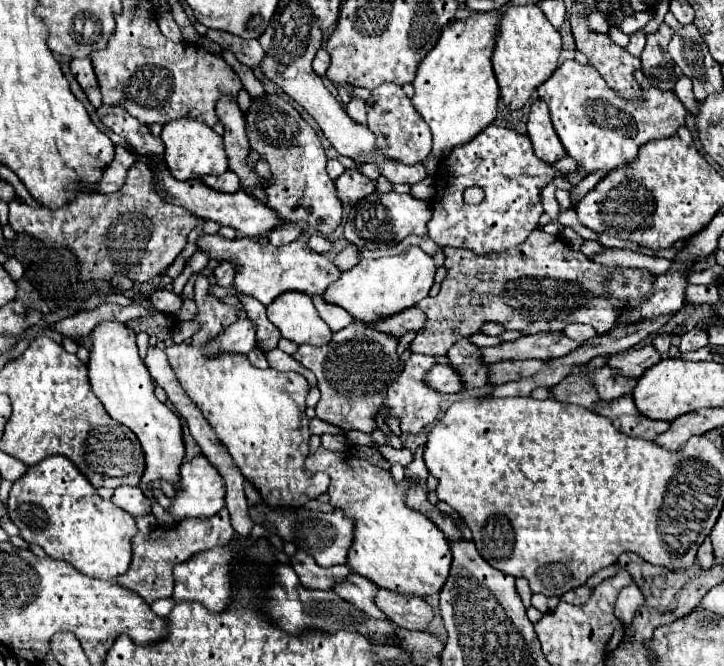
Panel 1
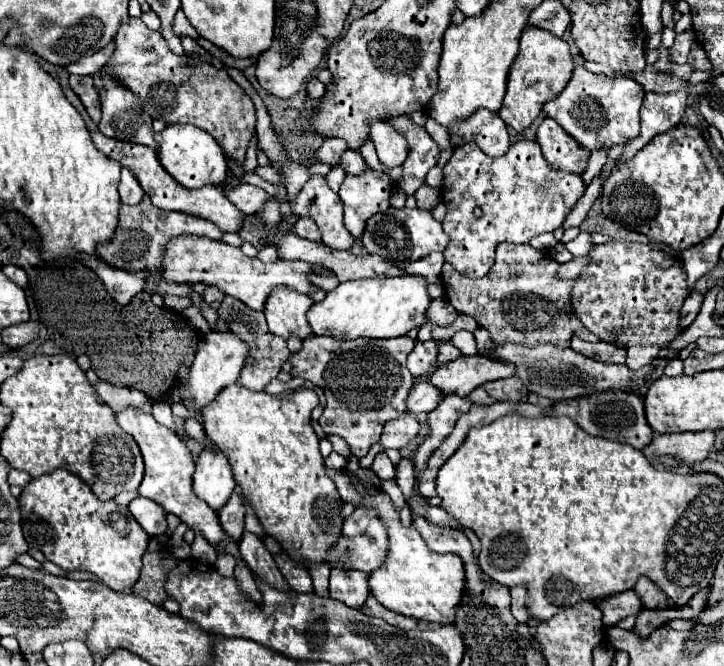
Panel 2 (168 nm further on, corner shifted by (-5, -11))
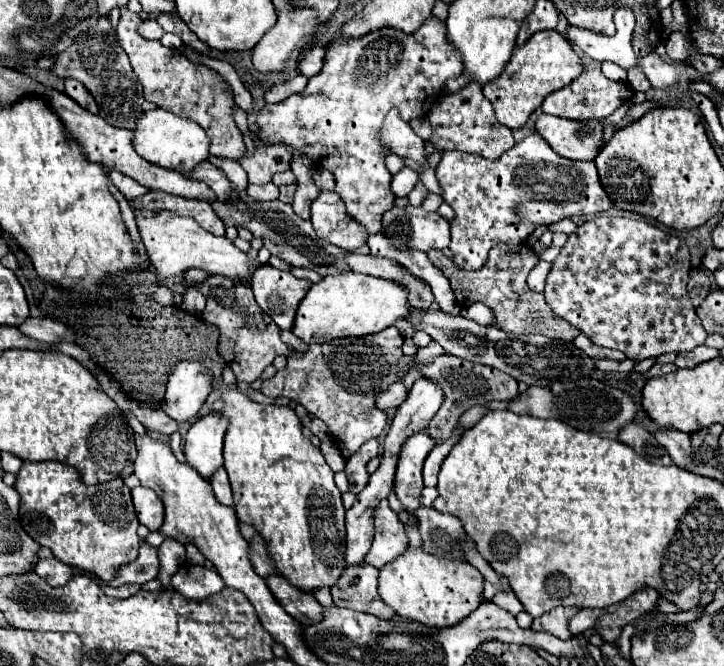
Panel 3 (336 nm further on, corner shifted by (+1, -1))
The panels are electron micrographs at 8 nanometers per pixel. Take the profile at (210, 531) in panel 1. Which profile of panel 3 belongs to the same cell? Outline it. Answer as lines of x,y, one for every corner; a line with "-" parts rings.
219,469
211,479
209,479
211,487
213,487
213,493
217,497
217,501
221,505
227,505
227,507
233,507
233,493
231,493
231,485
229,485
229,479
227,479
227,473
225,469

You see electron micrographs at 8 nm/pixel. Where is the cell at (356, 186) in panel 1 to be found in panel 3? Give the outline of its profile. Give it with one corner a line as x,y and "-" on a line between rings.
433,15
411,35
393,27
381,27
357,39
341,37
327,47
323,69
319,75
309,79
303,93
267,105
257,115
259,137
267,141
271,149
255,149
253,155
247,153
239,159
249,175
249,183
269,183
275,173
287,171
291,149
303,151
315,161
315,165
333,171
337,183
335,193
343,199
347,213
367,229
367,245
371,253
393,259
407,267
415,277
427,281
435,295
435,303
449,315
459,315
461,307
457,307
455,295
443,273
425,253
401,253
383,237
381,215
393,207
395,195
391,191
393,175
383,163
383,157
389,151
379,143
379,129
391,107
397,107
405,121
425,117
437,101
435,97
439,97
443,83
457,77
459,71
461,57
453,53
445,39
445,23

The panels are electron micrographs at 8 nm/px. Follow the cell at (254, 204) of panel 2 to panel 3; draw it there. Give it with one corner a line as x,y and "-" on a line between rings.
265,183
265,185
249,185
247,187
247,195
257,199
257,201
273,201
279,195
279,189
273,183

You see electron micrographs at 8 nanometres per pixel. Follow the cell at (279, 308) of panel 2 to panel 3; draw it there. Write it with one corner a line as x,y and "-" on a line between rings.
271,265
259,267
251,279
255,301
279,325
279,329
293,327
295,311
309,287
309,281
297,279
291,273

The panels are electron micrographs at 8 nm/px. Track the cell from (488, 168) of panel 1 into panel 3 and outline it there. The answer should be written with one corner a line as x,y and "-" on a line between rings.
537,131
497,159
485,159
477,153
445,151
435,173
443,189
443,201
455,211
455,217
449,221
453,263
465,271
481,269
489,249
497,243
517,245
527,241
539,225
551,225
565,217
591,215
613,207
599,183
595,163
571,161
557,155

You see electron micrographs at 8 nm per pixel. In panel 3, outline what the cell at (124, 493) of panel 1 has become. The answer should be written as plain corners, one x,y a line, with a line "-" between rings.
135,487
135,489
131,489
131,497
133,497
135,513
137,513
137,519
141,521
141,525
149,527
149,531
159,529
165,513
163,513
163,503
157,497
157,493
147,487

